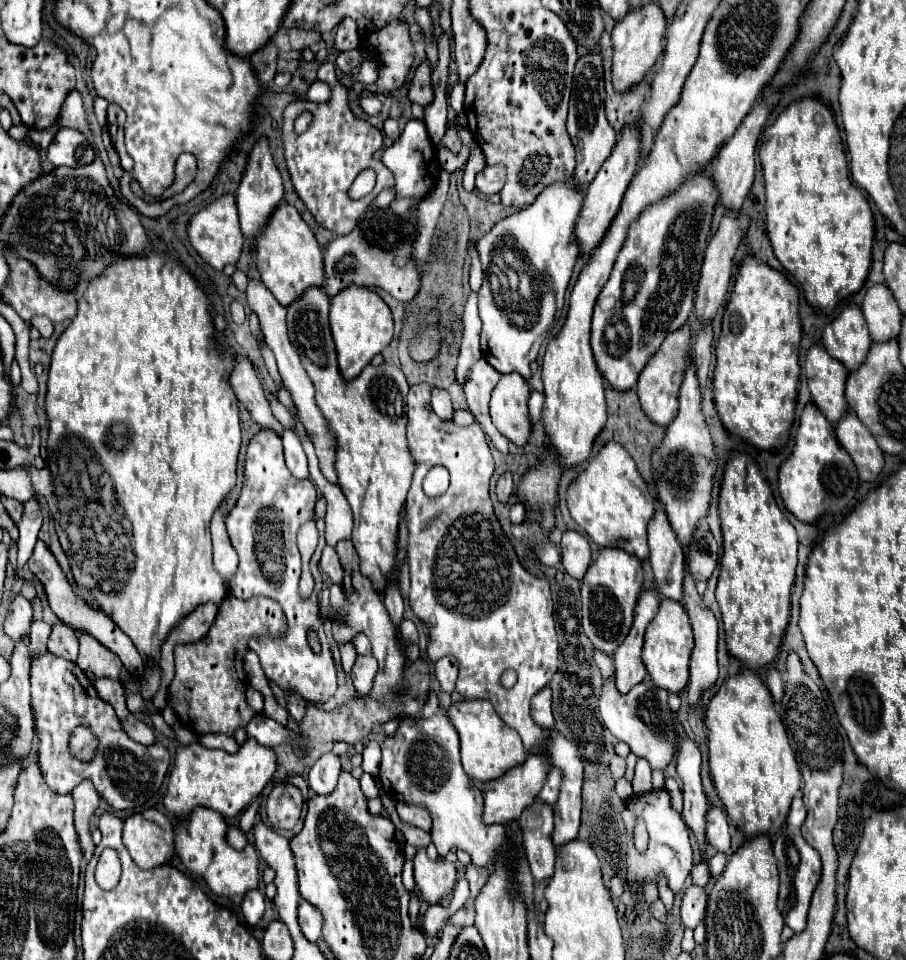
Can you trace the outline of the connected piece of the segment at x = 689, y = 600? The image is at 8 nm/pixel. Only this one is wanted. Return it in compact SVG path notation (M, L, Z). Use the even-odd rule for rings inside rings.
M684 567L684 607L690 617L690 625L694 629L694 651L692 651L692 659L690 659L690 685L688 685L688 701L690 701L690 705L694 705L702 697L702 693L718 679L718 665L716 665L718 621L716 621L714 613L704 605L702 597L696 593L696 581L692 579L692 575L688 573L686 567Z

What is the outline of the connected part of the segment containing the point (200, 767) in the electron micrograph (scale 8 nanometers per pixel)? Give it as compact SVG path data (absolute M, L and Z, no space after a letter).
M246 739L242 749L234 755L222 749L206 749L200 743L192 743L188 747L178 745L176 763L170 773L168 791L164 795L164 807L174 813L176 819L188 817L194 807L208 807L222 813L224 817L234 817L242 813L254 797L260 795L264 785L272 779L274 769L274 751L252 739Z

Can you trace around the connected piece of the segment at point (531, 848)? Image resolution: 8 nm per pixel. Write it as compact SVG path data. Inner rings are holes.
M532 805L532 809L524 809L518 817L518 829L534 881L550 879L556 859L556 849L552 845L552 807Z

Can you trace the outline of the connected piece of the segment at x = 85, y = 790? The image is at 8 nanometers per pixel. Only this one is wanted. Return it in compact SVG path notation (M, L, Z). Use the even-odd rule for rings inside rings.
M82 781L80 785L76 785L76 789L72 791L74 803L76 803L76 831L80 835L80 845L82 845L82 853L84 859L90 861L90 857L94 854L96 845L92 837L90 837L90 829L88 829L88 821L94 815L94 811L98 809L100 803L100 795L96 791L96 787L92 785L92 781Z

